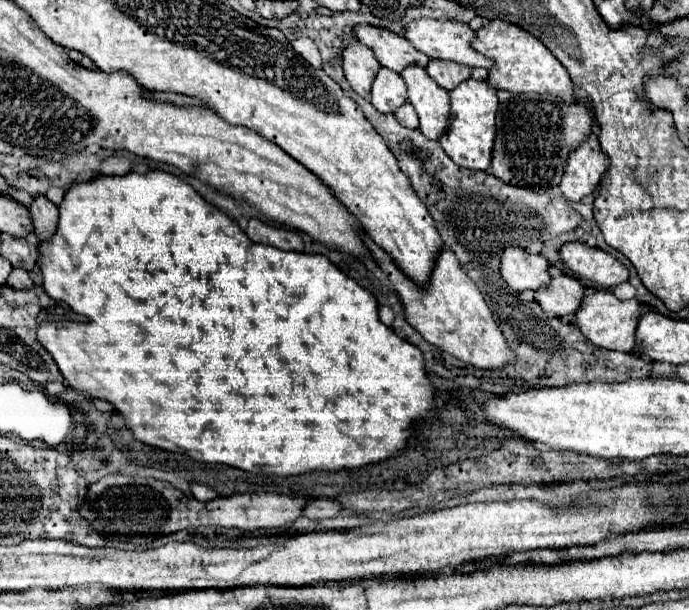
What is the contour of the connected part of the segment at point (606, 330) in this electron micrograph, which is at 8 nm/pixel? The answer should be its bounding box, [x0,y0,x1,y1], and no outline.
[574,291,640,353]

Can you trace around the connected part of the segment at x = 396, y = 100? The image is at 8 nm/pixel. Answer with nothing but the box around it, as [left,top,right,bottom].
[370,67,406,113]

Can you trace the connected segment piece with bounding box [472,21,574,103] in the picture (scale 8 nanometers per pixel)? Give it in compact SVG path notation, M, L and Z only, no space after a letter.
M490 21L480 27L472 39L472 49L494 61L494 69L488 71L488 85L494 89L506 89L510 93L550 93L574 101L574 87L568 71L562 63L528 31L502 21Z

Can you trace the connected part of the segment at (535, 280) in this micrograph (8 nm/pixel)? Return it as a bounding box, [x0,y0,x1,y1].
[500,247,550,291]

